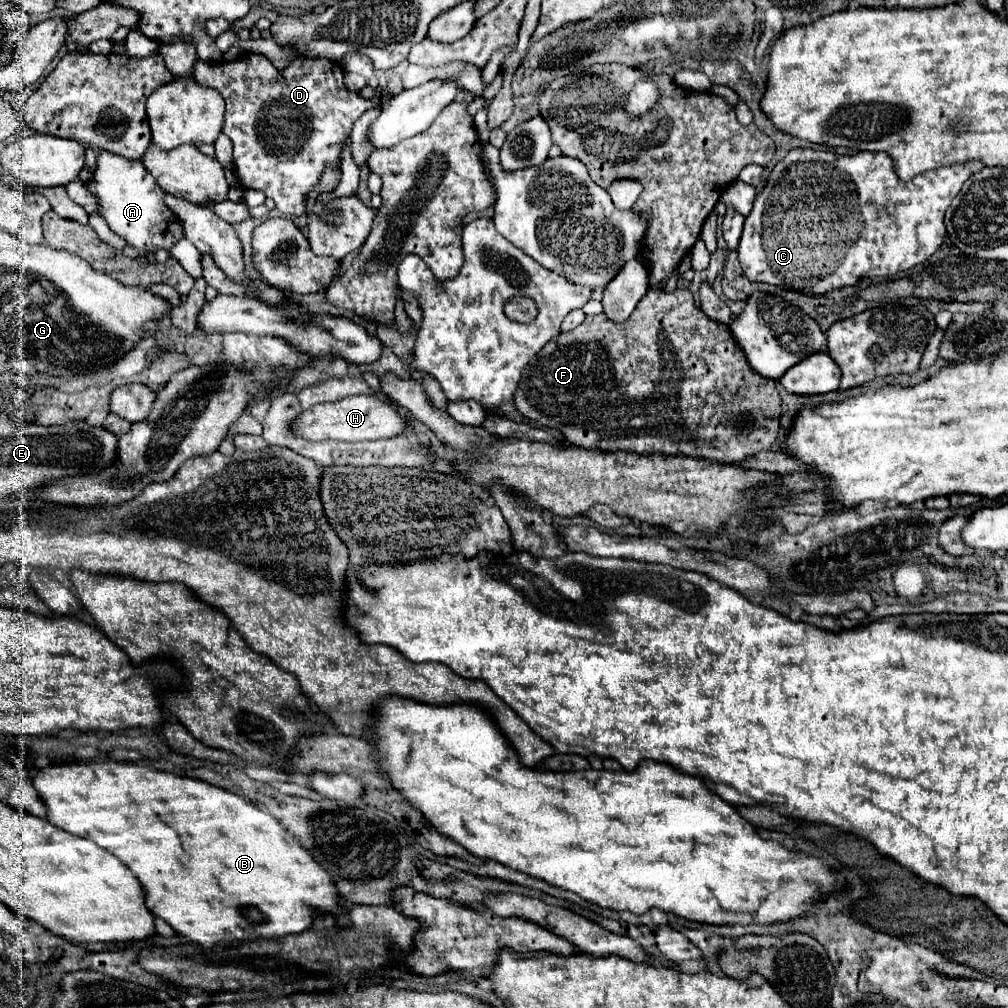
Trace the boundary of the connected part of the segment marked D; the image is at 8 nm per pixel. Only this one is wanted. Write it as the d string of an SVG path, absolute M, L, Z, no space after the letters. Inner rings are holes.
M243 54L243 58L219 64L197 58L193 78L197 78L197 82L203 86L215 88L225 100L223 132L233 142L233 164L239 182L245 188L261 190L265 196L273 198L283 216L305 214L305 198L319 182L323 170L341 162L341 140L351 134L353 122L365 110L375 108L375 100L365 100L343 84L341 66L325 58L311 58L309 62L295 60L287 70L283 70L283 74L277 72L271 60L267 60L263 54Z

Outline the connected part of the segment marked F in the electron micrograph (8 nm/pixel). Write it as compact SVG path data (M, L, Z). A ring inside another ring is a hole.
M649 288L647 294L637 304L635 312L625 322L613 324L603 314L597 314L597 316L587 316L585 322L577 330L559 334L557 338L547 342L529 360L529 364L523 368L517 392L513 396L513 404L515 404L515 408L519 410L521 416L539 422L545 428L559 430L567 438L567 442L571 442L575 446L581 446L581 448L627 450L627 452L637 452L637 454L661 452L661 454L669 454L669 456L677 454L677 452L685 452L685 456L709 458L709 460L717 460L717 462L723 462L723 464L733 464L733 462L737 464L745 458L755 456L761 450L769 450L777 440L779 420L781 420L781 398L779 398L775 382L765 380L763 376L757 376L757 372L751 370L743 350L739 348L739 344L733 338L729 326L707 318L703 314L703 310L695 306L693 294L687 288L681 288L681 290L675 290L675 292L663 292L659 288ZM641 362L647 362L647 372L641 370Z

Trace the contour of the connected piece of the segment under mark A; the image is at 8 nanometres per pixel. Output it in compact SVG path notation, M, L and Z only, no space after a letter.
M99 152L95 176L87 182L87 188L99 196L101 216L107 220L109 228L143 254L149 254L155 248L169 250L173 240L177 240L183 232L181 224L177 223L165 204L165 192L157 186L141 160L129 160L113 152Z

